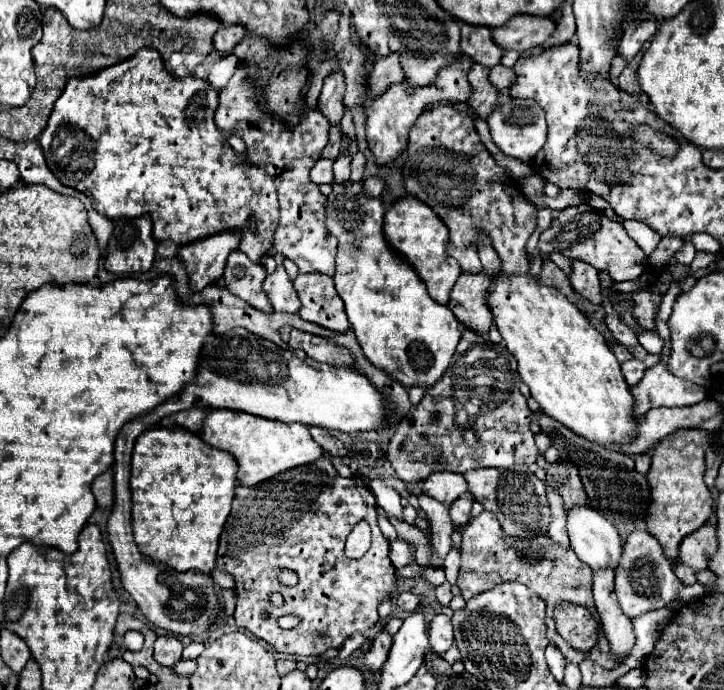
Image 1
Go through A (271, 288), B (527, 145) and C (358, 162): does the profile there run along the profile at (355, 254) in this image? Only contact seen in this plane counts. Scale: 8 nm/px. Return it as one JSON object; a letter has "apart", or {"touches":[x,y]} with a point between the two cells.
{"A":"apart","B":"apart","C":{"touches":[354,181]}}

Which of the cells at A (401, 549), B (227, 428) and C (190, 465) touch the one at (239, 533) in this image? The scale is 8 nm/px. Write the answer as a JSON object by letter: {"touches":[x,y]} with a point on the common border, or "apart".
{"A":{"touches":[390,557]},"B":{"touches":[282,472]},"C":{"touches":[224,525]}}

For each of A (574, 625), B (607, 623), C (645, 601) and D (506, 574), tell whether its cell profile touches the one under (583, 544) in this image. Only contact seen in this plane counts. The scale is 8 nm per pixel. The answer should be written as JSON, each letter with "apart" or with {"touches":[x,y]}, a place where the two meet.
{"A":"apart","B":{"touches":[605,569]},"C":{"touches":[621,556]},"D":{"touches":[581,560]}}

